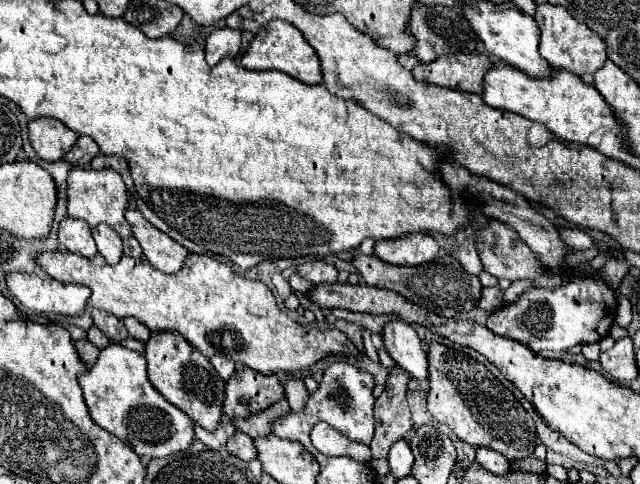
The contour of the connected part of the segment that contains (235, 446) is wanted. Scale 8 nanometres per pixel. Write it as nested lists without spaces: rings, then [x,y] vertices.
[[[240,430],[234,434],[234,438],[228,440],[226,448],[228,448],[228,452],[232,452],[234,456],[238,456],[240,460],[246,460],[246,462],[258,458],[258,450],[254,448],[254,440]]]

